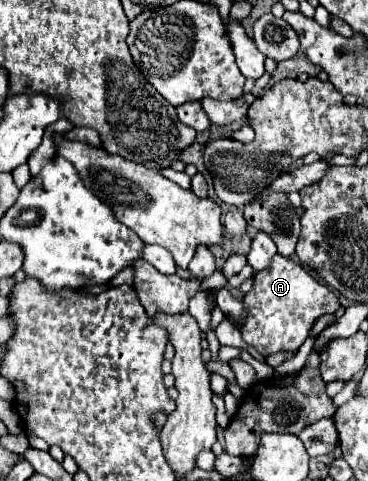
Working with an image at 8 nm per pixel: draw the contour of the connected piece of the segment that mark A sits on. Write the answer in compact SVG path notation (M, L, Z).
M275 255L269 269L257 271L253 275L253 287L245 295L243 305L247 309L247 317L241 325L243 341L257 349L263 357L277 351L295 351L303 345L309 335L309 329L315 319L327 313L335 313L341 303L329 287L321 285L315 277L311 277L299 263L289 257Z

